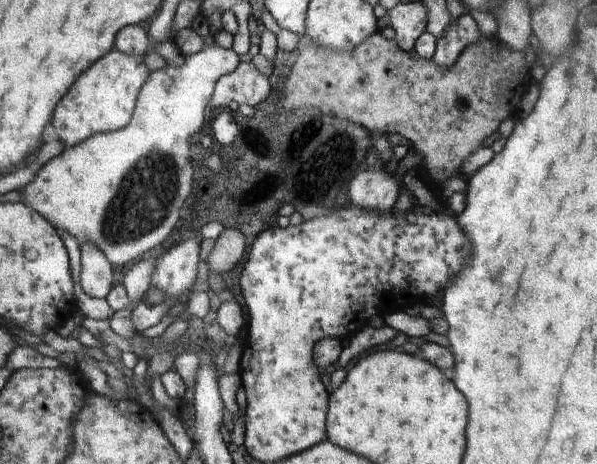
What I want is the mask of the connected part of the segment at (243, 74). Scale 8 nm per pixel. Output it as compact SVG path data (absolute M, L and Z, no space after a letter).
M240 60L237 68L228 75L223 75L215 83L213 94L208 102L207 117L212 120L213 108L228 106L229 102L257 106L265 98L273 98L269 79L261 74L251 61Z

